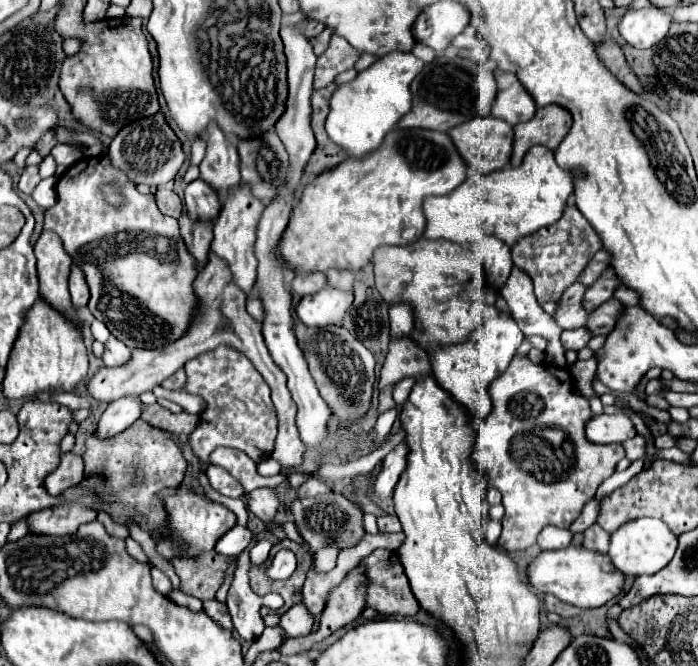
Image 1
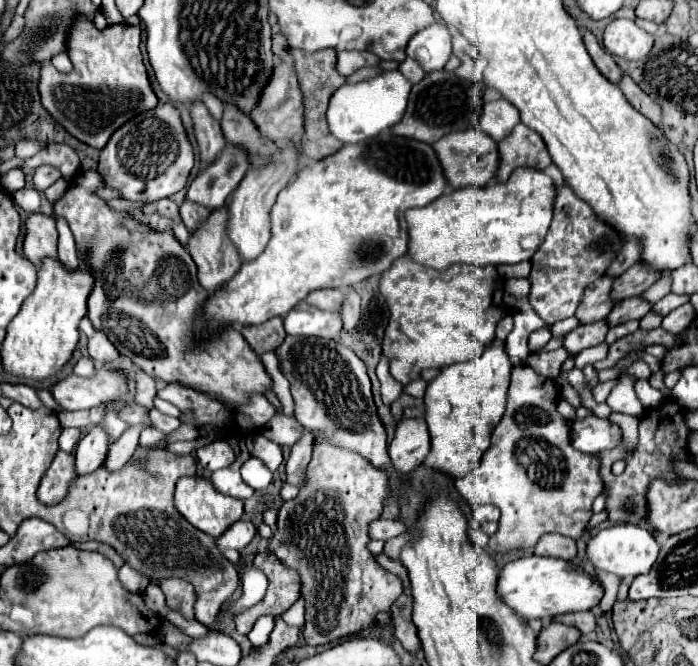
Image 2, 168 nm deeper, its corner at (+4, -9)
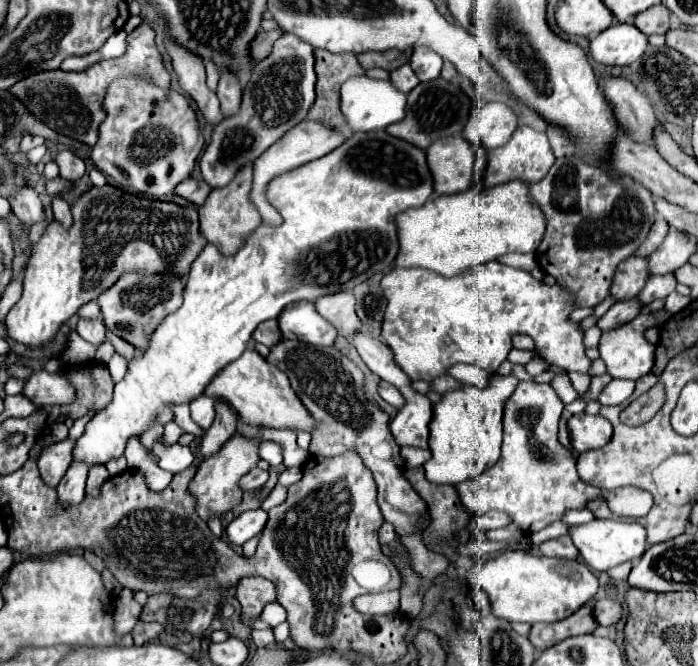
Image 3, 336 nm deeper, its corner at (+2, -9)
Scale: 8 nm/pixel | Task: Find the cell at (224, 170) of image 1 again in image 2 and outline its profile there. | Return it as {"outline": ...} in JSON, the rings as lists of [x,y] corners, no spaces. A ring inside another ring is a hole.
{"outline":[[[194,102],[190,114],[194,120],[194,134],[200,146],[200,158],[204,158],[204,164],[210,164],[226,144],[226,138],[220,130],[220,122],[212,118],[204,102]]]}

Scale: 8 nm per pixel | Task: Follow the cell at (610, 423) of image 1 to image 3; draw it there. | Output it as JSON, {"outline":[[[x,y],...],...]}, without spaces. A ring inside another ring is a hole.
{"outline":[[[574,414],[568,420],[570,430],[570,442],[576,452],[588,452],[596,450],[610,442],[612,438],[612,424],[602,416],[590,416],[590,414]]]}

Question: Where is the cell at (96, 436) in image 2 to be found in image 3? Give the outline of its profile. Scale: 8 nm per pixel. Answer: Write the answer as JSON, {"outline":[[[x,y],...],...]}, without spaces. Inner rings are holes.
{"outline":[[[74,460],[70,464],[66,476],[58,484],[58,496],[60,496],[60,504],[62,506],[78,504],[84,498],[84,486],[86,486],[88,470],[90,470],[90,466],[86,462]]]}

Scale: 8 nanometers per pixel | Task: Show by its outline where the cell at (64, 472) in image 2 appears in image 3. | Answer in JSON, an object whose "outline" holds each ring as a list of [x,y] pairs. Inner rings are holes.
{"outline":[[[62,440],[44,448],[44,454],[40,454],[38,468],[40,468],[42,480],[50,488],[56,488],[60,484],[60,478],[64,478],[72,462],[72,450],[74,450],[74,440]]]}

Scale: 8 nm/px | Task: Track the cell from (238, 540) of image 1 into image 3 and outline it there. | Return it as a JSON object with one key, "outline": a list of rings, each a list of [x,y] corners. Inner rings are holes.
{"outline":[[[248,510],[242,512],[238,518],[234,518],[228,526],[226,526],[226,536],[230,544],[244,544],[246,540],[250,540],[252,536],[260,534],[266,526],[268,514],[264,510]]]}

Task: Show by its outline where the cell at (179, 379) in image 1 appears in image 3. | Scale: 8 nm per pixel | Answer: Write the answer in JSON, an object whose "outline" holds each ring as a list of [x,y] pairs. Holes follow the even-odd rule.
{"outline":[[[166,424],[166,428],[164,428],[164,440],[166,440],[166,444],[178,442],[178,438],[182,434],[184,434],[184,430],[178,424]]]}

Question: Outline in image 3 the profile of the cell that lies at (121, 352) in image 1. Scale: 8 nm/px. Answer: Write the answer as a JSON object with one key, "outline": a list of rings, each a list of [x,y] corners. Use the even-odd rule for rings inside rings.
{"outline":[[[94,318],[94,320],[80,320],[76,332],[86,340],[92,342],[96,348],[100,344],[106,342],[106,326],[102,322],[102,318]]]}

